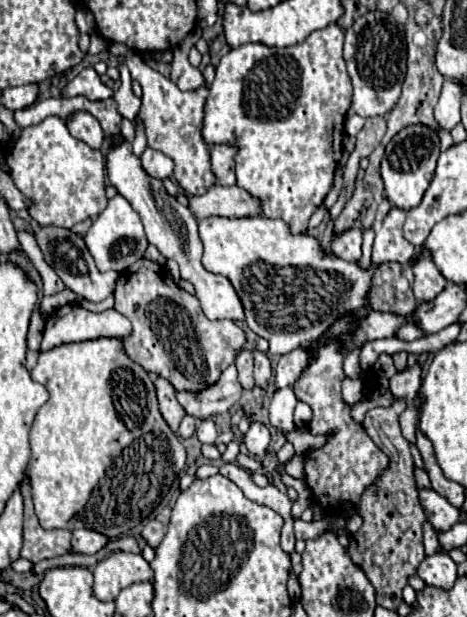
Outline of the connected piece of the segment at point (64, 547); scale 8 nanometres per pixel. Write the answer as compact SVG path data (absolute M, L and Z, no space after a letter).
M29 477L21 481L21 495L25 499L25 525L23 525L23 549L21 557L39 563L43 559L51 559L57 555L65 555L71 551L71 531L69 529L51 529L45 531L35 515L33 497L31 497L31 483Z

